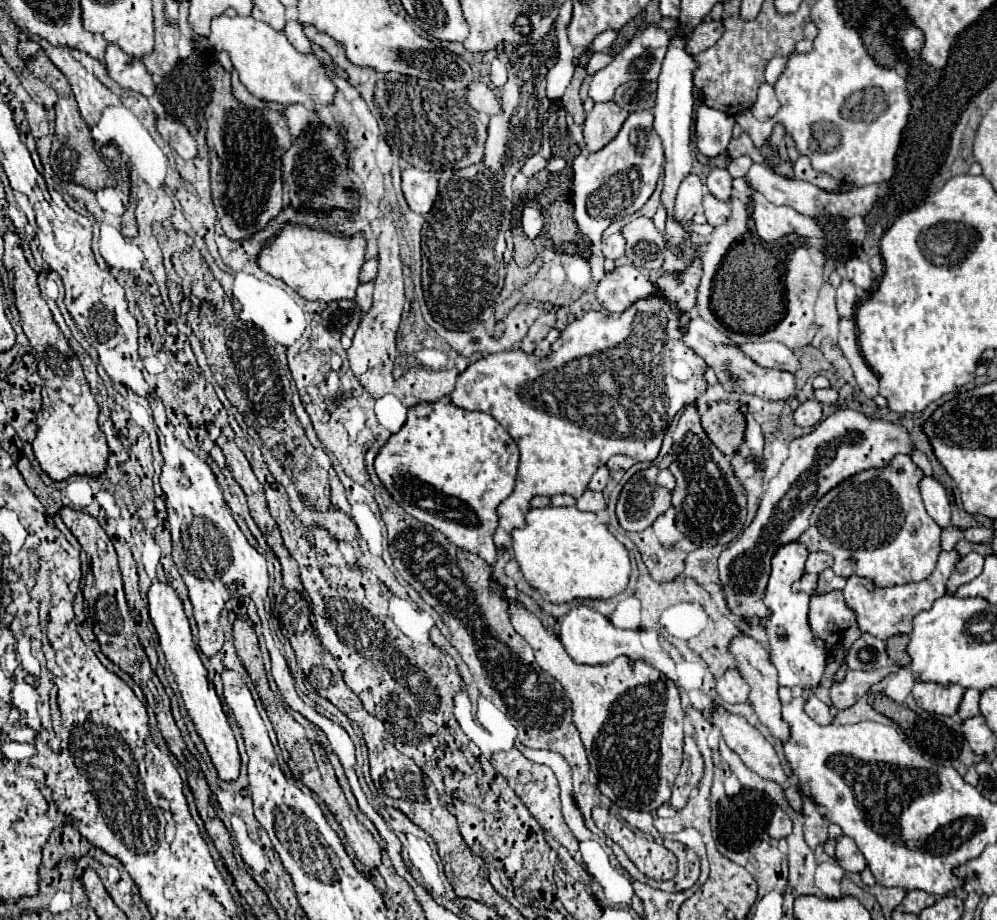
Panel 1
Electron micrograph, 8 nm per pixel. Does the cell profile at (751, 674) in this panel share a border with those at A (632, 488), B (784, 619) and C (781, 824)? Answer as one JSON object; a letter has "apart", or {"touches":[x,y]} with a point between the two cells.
{"A":"apart","B":{"touches":[773,666]},"C":"apart"}

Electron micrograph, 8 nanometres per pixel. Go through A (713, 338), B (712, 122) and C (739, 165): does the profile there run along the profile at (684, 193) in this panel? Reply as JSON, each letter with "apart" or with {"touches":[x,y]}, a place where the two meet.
{"A":"apart","B":"apart","C":"apart"}

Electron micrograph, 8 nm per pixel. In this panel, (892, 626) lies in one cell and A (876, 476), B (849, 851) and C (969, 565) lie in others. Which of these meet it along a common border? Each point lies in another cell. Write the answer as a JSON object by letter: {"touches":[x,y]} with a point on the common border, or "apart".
{"A":{"touches":[896,584]},"B":"apart","C":{"touches":[949,575]}}

